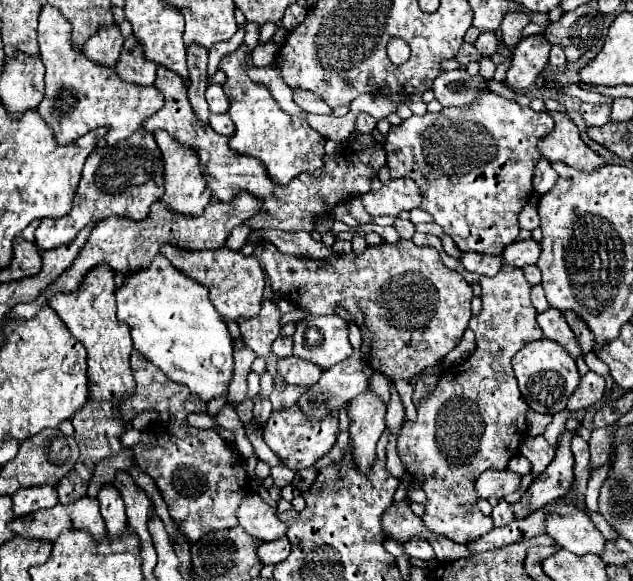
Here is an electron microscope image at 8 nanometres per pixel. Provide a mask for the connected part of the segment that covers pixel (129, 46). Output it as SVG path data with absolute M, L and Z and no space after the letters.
M128 36L124 40L120 58L116 62L116 72L120 74L120 78L124 78L126 82L132 84L140 84L140 86L150 86L154 84L156 78L156 64L148 62L144 58L144 48L140 46L140 42L136 42L136 36Z

